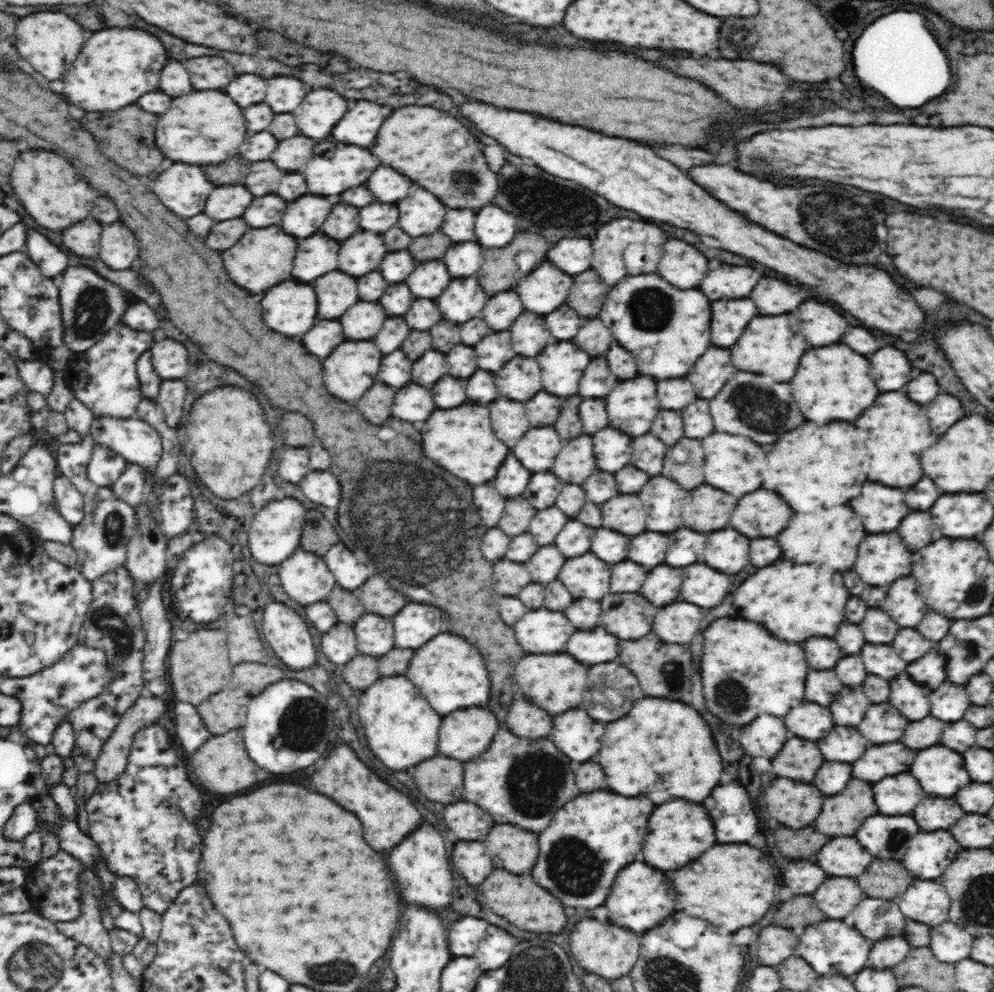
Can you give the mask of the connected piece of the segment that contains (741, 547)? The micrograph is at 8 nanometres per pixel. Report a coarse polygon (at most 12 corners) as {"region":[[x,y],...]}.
{"region":[[736,530],[708,534],[704,562],[724,574],[748,564],[748,538]]}

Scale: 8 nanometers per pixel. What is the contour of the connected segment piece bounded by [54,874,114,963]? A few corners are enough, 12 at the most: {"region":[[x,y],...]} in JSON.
{"region":[[82,876],[80,916],[55,922],[59,932],[107,963],[114,952],[90,876]]}

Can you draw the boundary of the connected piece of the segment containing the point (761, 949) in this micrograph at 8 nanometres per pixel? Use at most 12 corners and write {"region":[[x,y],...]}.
{"region":[[766,926],[758,938],[764,966],[784,962],[798,940],[792,930]]}

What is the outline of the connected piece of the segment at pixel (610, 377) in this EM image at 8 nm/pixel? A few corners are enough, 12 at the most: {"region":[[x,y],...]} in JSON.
{"region":[[604,358],[580,378],[584,398],[604,398],[618,386]]}

